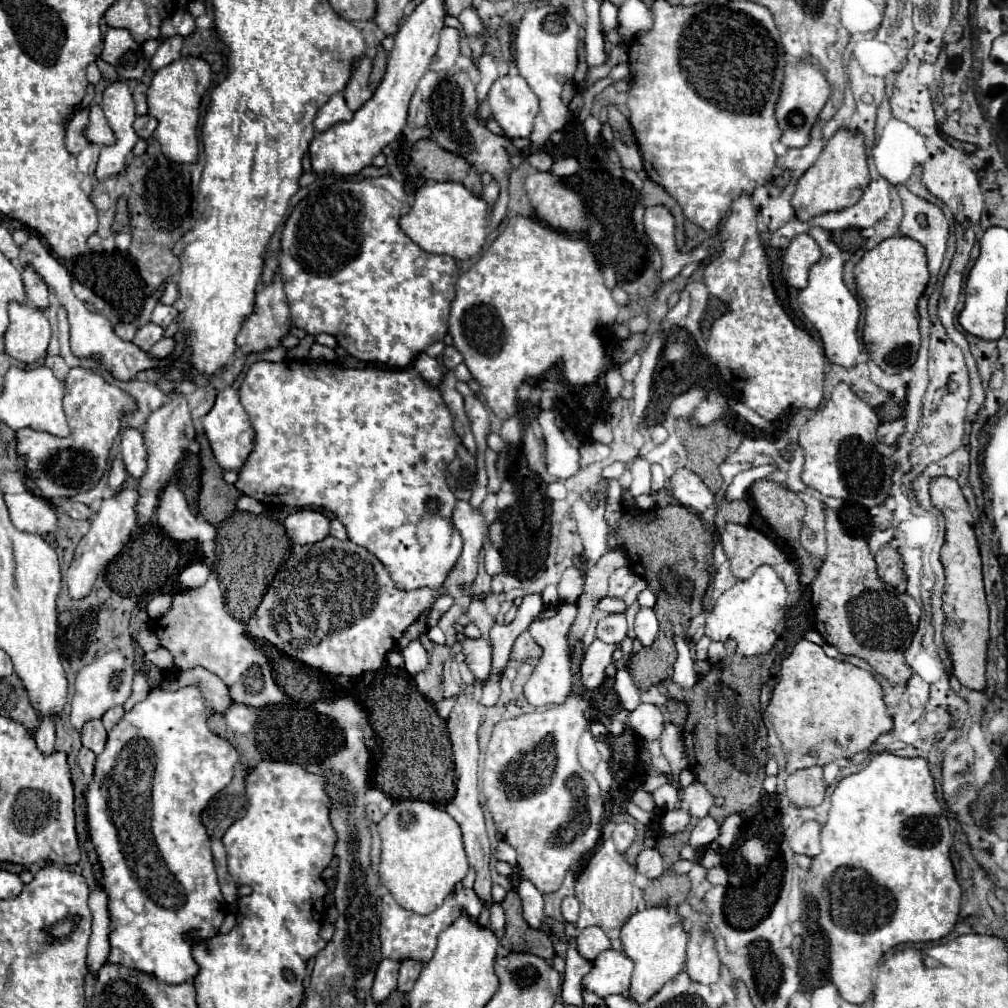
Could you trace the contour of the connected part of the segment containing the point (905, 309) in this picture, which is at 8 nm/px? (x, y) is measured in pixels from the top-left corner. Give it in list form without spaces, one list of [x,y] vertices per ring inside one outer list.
[[[910,237],[886,239],[860,259],[854,267],[854,277],[860,283],[858,295],[866,305],[864,343],[870,359],[890,375],[912,367],[920,347],[918,299],[930,281],[924,247]]]

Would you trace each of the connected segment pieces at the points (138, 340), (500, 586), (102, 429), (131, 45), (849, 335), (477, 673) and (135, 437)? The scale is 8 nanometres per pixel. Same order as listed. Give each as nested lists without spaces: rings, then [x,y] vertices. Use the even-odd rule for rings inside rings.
[[[146,323],[144,327],[138,329],[138,333],[136,333],[136,337],[134,337],[132,343],[138,345],[142,351],[150,351],[150,347],[152,347],[154,343],[158,343],[162,337],[164,337],[164,329],[162,329],[160,325],[156,325],[156,323]]]
[[[501,573],[500,575],[493,577],[490,593],[496,594],[501,592],[507,592],[511,589],[520,587],[521,581],[518,578],[508,574]]]
[[[70,369],[66,377],[64,411],[70,425],[68,437],[46,435],[42,431],[16,431],[20,441],[18,455],[26,461],[26,473],[38,483],[46,499],[74,497],[92,489],[108,469],[108,453],[120,431],[120,415],[130,411],[132,397],[120,387],[106,383],[98,373],[86,369]]]
[[[108,29],[108,33],[104,35],[102,59],[112,63],[118,75],[128,81],[142,79],[148,65],[142,47],[130,37],[126,29]]]
[[[812,227],[808,231],[816,243],[820,245],[822,251],[822,261],[824,263],[814,263],[808,285],[800,289],[798,293],[798,305],[804,317],[818,329],[822,337],[822,345],[826,351],[826,357],[842,367],[852,367],[856,363],[858,353],[862,351],[862,343],[858,339],[858,319],[860,319],[860,305],[856,297],[846,289],[842,281],[842,271],[844,271],[844,253],[842,249],[832,241],[830,233],[822,227]]]
[[[464,639],[462,653],[476,679],[488,679],[492,669],[492,645],[486,639]]]
[[[128,427],[122,433],[122,461],[126,465],[128,475],[134,475],[134,479],[140,479],[146,471],[146,443],[144,443],[144,431],[142,429],[132,429]]]

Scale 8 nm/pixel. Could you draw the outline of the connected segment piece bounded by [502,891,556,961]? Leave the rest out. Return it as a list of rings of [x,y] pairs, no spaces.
[[[508,891],[502,901],[506,913],[506,927],[502,937],[502,947],[506,951],[524,951],[538,955],[546,961],[554,961],[556,951],[550,937],[542,929],[532,929],[522,917],[522,901],[516,891]]]

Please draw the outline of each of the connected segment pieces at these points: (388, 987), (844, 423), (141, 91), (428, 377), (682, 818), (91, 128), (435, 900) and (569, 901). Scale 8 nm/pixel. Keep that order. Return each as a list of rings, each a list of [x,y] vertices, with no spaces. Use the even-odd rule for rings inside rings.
[[[382,959],[378,969],[376,969],[376,977],[374,977],[374,985],[372,985],[372,995],[376,1001],[384,1001],[394,989],[396,989],[396,979],[398,979],[398,961],[394,959]]]
[[[840,383],[834,387],[828,403],[806,421],[806,425],[800,429],[798,443],[804,449],[804,467],[802,467],[802,481],[810,489],[816,489],[822,497],[838,497],[852,503],[860,503],[866,509],[878,507],[888,499],[890,487],[892,487],[892,475],[896,471],[896,445],[886,445],[878,441],[878,425],[880,417],[876,411],[862,401],[846,383]]]
[[[138,83],[134,89],[134,103],[136,103],[136,115],[146,115],[146,91],[148,87],[144,83]]]
[[[422,353],[422,355],[416,359],[414,369],[422,375],[422,379],[424,379],[428,385],[438,387],[438,385],[442,383],[442,377],[444,377],[444,375],[442,375],[442,369],[440,369],[438,361],[432,359],[432,357],[428,357],[426,353]]]
[[[688,809],[668,811],[668,813],[664,813],[664,817],[660,819],[660,827],[662,827],[662,831],[666,831],[666,833],[682,831],[688,823],[690,823],[690,813],[688,813]]]
[[[98,105],[90,107],[90,123],[86,127],[86,137],[88,137],[90,143],[102,145],[102,147],[116,143],[114,131],[110,129],[110,125],[108,125],[108,121],[104,117],[104,111]]]
[[[398,801],[378,823],[378,831],[382,839],[380,879],[408,911],[426,915],[438,909],[468,873],[460,827],[440,807],[422,801]]]
[[[566,897],[562,901],[562,915],[564,915],[566,923],[576,923],[578,911],[580,911],[580,903],[578,903],[576,897]]]

